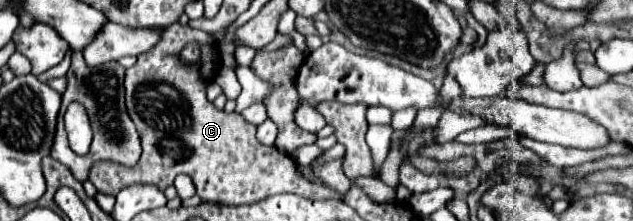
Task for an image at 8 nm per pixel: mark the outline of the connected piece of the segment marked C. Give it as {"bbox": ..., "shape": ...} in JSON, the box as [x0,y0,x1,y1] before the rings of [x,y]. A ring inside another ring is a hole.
{"bbox":[90,24,338,204],"shape":[[[180,24],[168,26],[162,40],[126,70],[126,108],[140,134],[142,156],[134,166],[110,160],[94,162],[90,180],[96,188],[116,194],[130,182],[152,182],[164,190],[178,174],[188,174],[204,202],[254,204],[276,194],[296,194],[308,200],[338,198],[336,192],[304,180],[288,154],[254,140],[254,124],[246,122],[242,114],[226,114],[206,100],[206,86],[218,68],[216,40],[210,34]],[[190,42],[200,46],[200,58],[194,64],[184,64],[180,54]]]}

